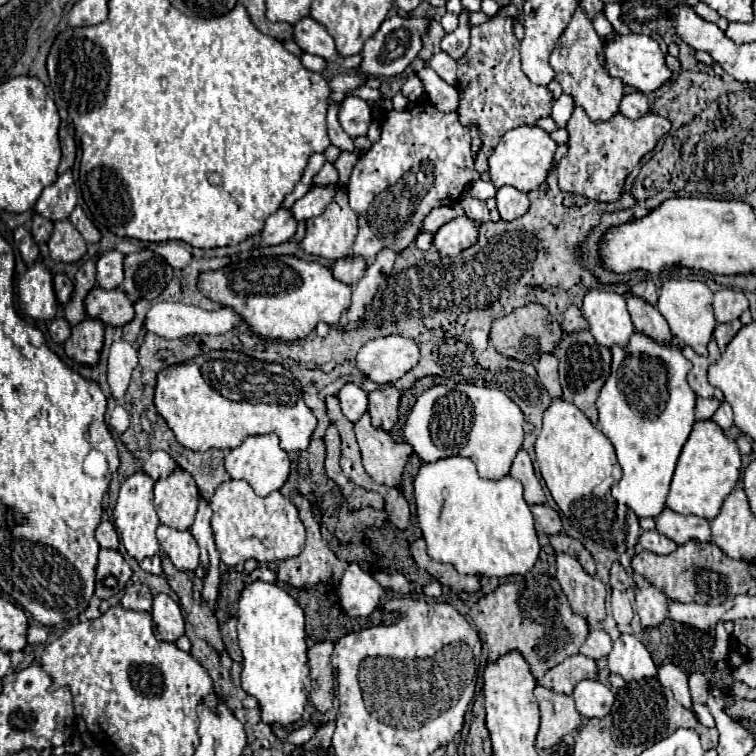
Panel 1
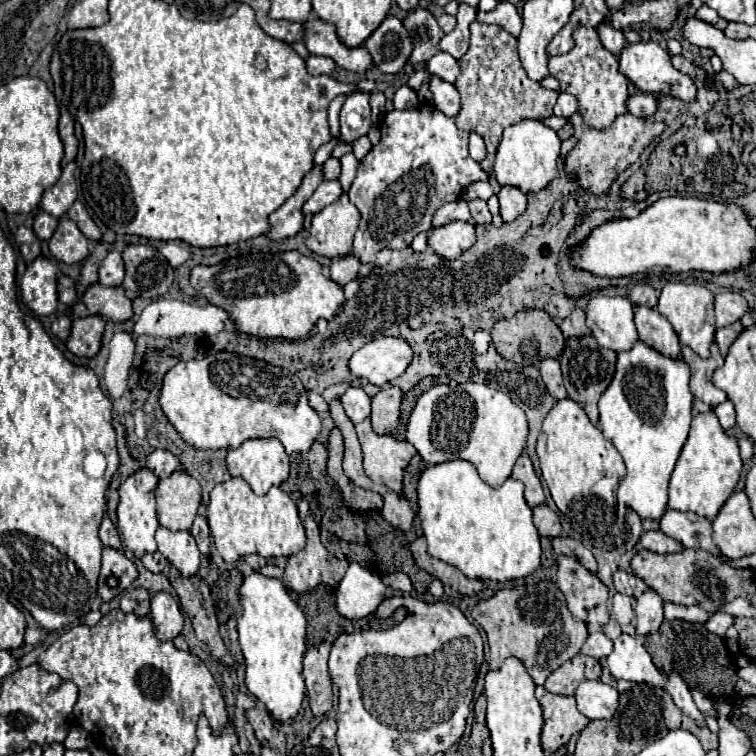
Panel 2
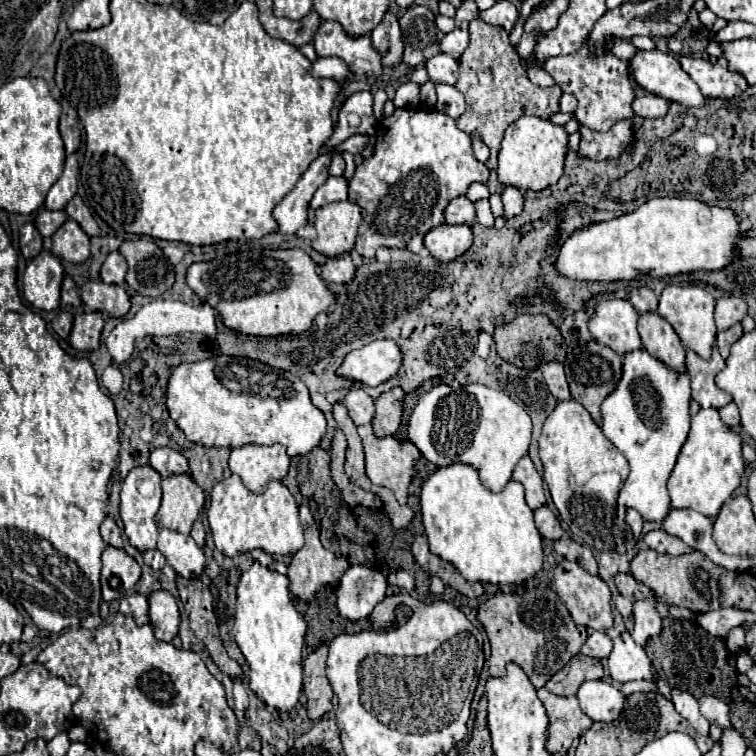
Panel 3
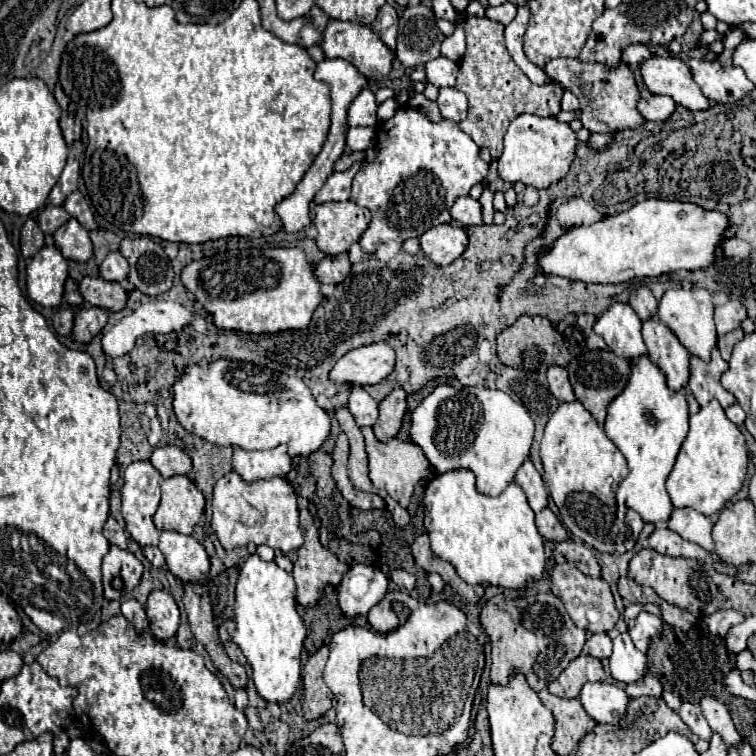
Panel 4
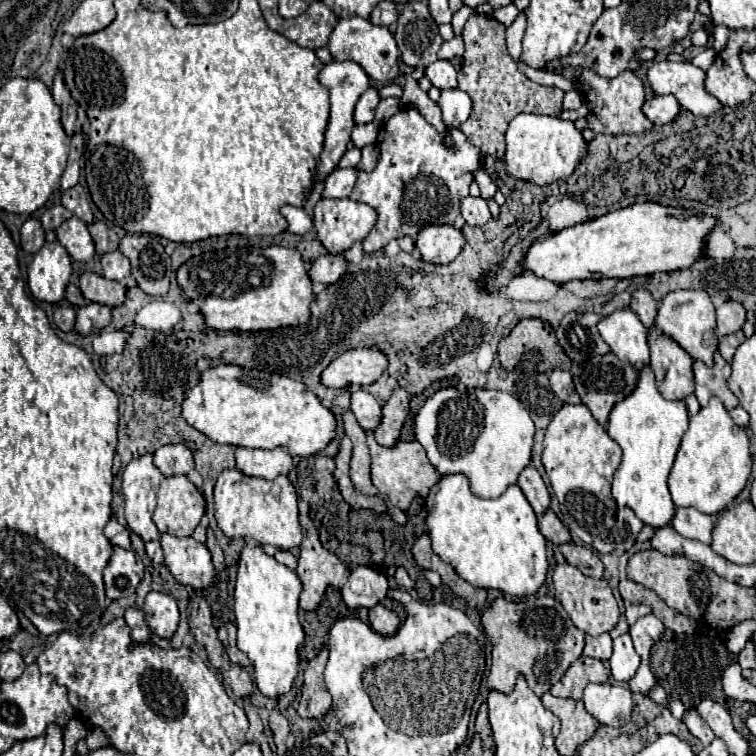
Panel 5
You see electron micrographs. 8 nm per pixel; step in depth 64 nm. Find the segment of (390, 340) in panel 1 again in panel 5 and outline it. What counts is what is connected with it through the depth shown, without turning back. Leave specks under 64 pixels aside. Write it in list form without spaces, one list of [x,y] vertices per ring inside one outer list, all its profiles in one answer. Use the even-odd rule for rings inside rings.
[[[356,348],[336,356],[336,360],[332,360],[328,368],[324,368],[320,380],[326,388],[342,388],[352,384],[366,386],[382,376],[386,364],[386,356],[380,350]]]

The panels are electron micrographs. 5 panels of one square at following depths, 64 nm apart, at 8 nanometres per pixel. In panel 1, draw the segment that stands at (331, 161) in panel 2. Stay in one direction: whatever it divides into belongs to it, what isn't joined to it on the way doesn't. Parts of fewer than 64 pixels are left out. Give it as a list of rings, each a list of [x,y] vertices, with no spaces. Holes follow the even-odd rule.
[[[326,162],[322,166],[322,170],[314,176],[314,184],[316,186],[324,186],[324,184],[338,184],[338,170],[334,168],[332,162]]]

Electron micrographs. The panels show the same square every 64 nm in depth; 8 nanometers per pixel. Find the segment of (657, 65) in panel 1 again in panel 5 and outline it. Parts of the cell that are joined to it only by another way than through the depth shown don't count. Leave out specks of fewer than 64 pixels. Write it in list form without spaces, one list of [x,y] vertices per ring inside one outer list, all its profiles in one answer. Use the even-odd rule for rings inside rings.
[[[656,62],[648,70],[648,80],[654,94],[672,94],[680,106],[694,116],[712,116],[722,108],[720,100],[704,88],[704,70],[690,62]]]

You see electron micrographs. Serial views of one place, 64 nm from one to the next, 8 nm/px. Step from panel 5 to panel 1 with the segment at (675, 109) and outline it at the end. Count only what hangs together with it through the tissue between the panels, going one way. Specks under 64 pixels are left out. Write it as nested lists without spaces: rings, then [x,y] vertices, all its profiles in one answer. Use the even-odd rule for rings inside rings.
[[[642,92],[626,94],[620,102],[620,114],[628,116],[628,118],[640,118],[648,112],[650,112],[650,102],[648,102],[648,96]]]

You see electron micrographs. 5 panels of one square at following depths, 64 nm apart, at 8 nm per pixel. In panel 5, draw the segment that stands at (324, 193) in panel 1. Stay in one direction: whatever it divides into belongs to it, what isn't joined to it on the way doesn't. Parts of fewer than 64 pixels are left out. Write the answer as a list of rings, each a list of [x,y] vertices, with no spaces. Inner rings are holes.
[[[336,168],[328,178],[326,178],[326,188],[324,188],[324,198],[348,198],[354,184],[358,178],[356,168]]]

